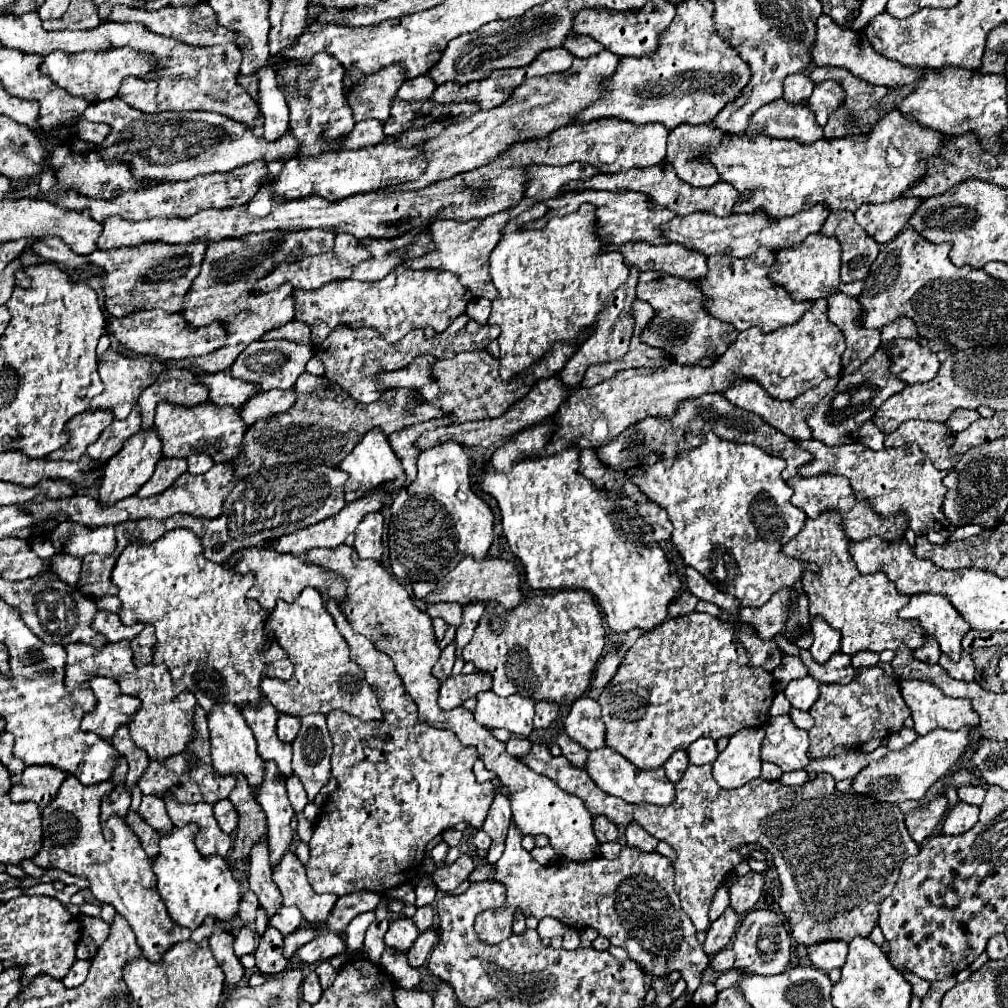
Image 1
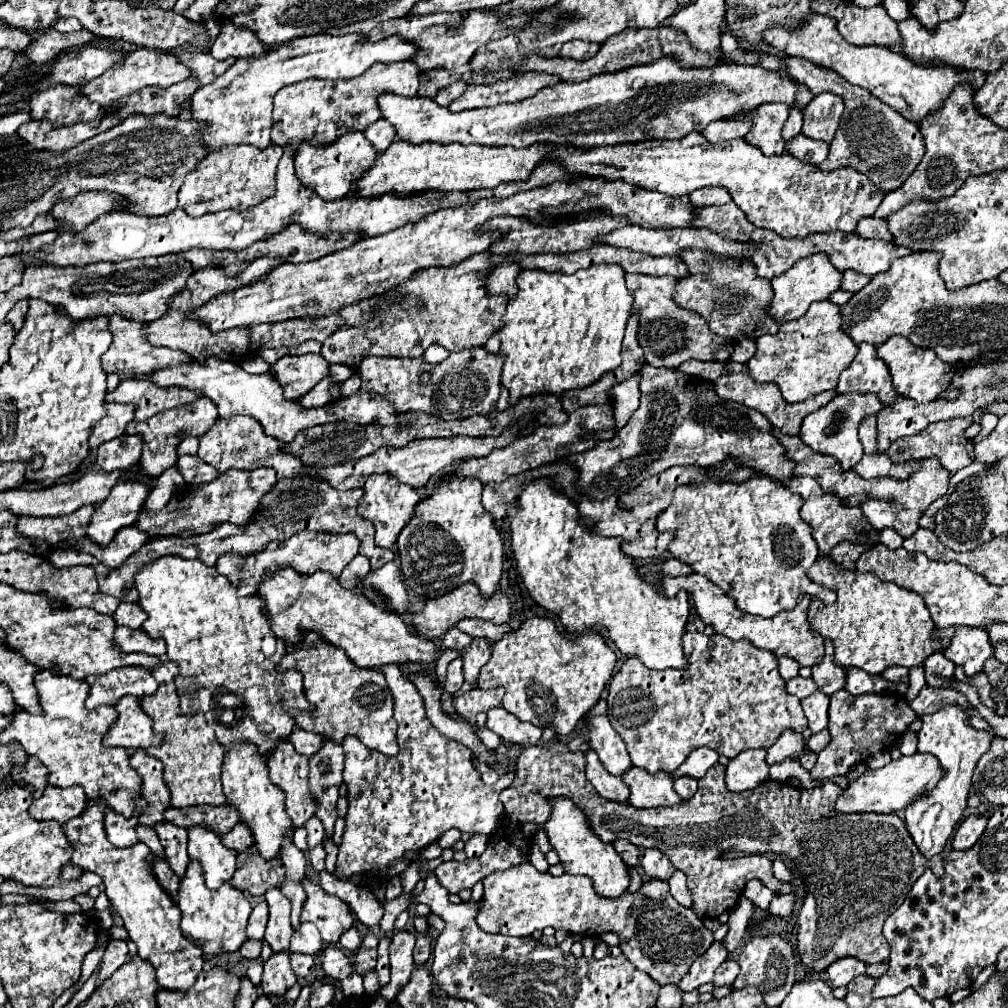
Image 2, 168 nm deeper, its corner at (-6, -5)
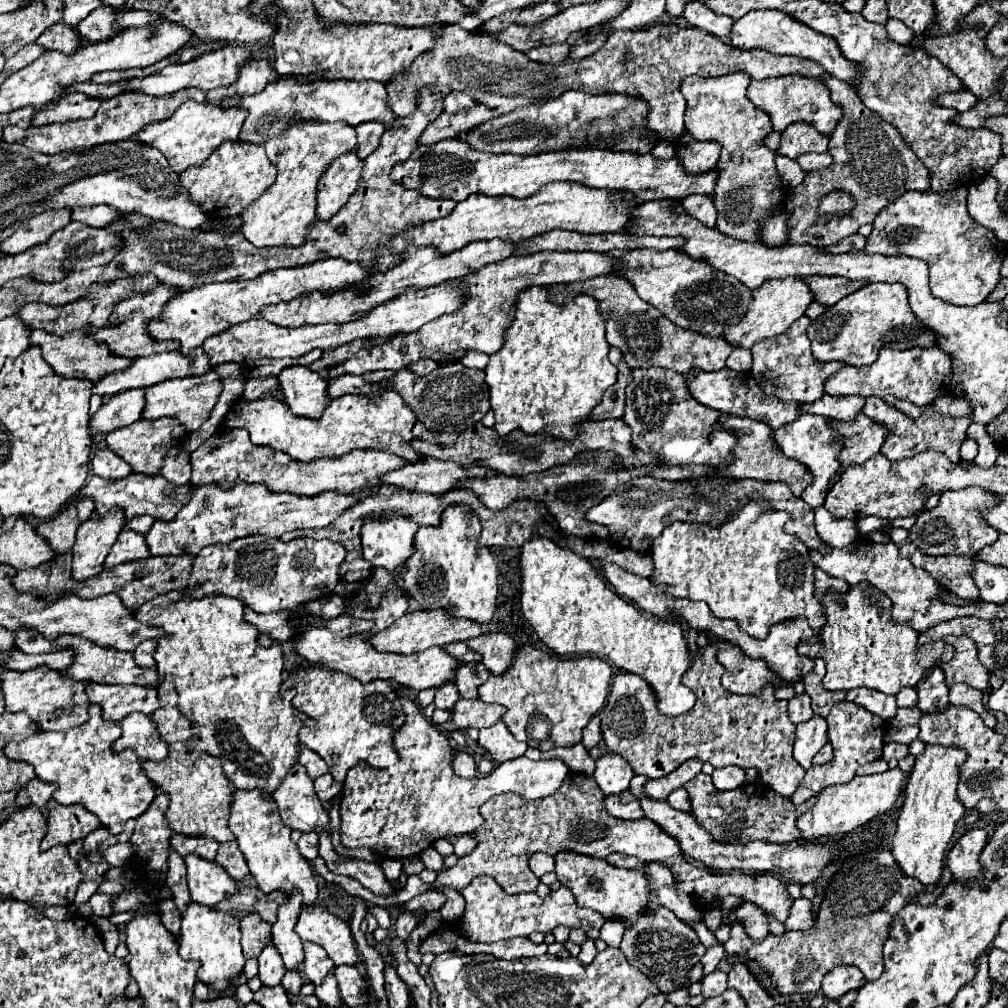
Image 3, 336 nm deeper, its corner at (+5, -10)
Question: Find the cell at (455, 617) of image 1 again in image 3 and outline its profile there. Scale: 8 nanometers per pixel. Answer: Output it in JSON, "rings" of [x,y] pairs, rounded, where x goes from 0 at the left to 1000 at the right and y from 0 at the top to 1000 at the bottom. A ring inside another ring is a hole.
{"rings":[[[484,627],[484,629],[464,635],[462,639],[466,641],[466,645],[478,651],[480,661],[488,669],[498,669],[498,665],[506,661],[508,645],[512,645],[512,637],[508,635],[506,629],[500,629],[500,627],[490,627],[490,629]]]}

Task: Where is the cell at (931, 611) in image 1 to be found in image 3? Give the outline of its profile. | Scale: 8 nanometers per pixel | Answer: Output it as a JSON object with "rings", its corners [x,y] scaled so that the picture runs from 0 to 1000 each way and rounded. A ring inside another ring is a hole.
{"rings":[[[940,631],[937,633],[946,641],[946,653],[933,663],[938,669],[938,679],[944,681],[948,677],[956,677],[964,683],[978,685],[980,681],[980,665],[970,655],[970,645],[964,633],[960,631]]]}

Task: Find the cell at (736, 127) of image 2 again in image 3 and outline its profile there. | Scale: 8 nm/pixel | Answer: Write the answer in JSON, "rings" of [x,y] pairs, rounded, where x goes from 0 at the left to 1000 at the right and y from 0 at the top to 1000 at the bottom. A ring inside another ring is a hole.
{"rings":[[[683,131],[673,141],[673,153],[679,161],[679,169],[687,169],[687,173],[694,173],[694,171],[710,165],[714,147],[716,145],[712,141],[704,141],[704,139],[692,141],[692,139],[685,137]]]}

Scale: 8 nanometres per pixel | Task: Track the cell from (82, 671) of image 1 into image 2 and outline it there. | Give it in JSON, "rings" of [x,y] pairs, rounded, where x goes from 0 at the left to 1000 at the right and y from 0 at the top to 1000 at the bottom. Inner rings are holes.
{"rings":[[[118,662],[110,668],[88,670],[84,676],[90,680],[86,703],[96,703],[100,699],[116,699],[118,691],[124,689],[152,689],[158,682],[150,666],[142,662]]]}

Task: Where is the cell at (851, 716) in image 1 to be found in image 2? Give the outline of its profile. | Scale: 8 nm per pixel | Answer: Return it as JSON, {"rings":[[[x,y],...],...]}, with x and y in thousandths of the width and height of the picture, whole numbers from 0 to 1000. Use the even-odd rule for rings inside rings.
{"rings":[[[838,684],[824,689],[822,699],[822,727],[824,737],[813,747],[811,759],[803,765],[807,775],[818,775],[830,769],[840,769],[848,759],[858,757],[866,747],[884,743],[900,721],[910,713],[896,689],[844,689]]]}

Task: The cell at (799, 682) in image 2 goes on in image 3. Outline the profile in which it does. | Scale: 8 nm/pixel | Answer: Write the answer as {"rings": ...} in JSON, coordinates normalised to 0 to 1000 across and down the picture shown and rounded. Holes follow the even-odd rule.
{"rings":[[[790,688],[788,692],[784,692],[782,694],[782,708],[784,708],[784,712],[786,712],[788,718],[800,716],[806,710],[802,688]]]}

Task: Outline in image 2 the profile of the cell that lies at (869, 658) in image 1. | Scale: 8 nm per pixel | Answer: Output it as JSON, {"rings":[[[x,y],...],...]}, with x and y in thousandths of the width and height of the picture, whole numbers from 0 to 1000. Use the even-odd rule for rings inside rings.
{"rings":[[[883,662],[876,668],[876,672],[880,676],[896,676],[896,678],[902,678],[902,666],[898,662]]]}

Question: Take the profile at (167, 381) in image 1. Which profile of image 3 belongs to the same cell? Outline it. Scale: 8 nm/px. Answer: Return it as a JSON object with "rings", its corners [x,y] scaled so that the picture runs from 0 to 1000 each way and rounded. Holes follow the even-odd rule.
{"rings":[[[157,415],[157,417],[137,417],[127,425],[113,427],[105,435],[105,442],[111,444],[121,456],[125,456],[133,468],[155,472],[161,466],[161,458],[169,444],[181,440],[185,435],[185,425],[175,415]]]}

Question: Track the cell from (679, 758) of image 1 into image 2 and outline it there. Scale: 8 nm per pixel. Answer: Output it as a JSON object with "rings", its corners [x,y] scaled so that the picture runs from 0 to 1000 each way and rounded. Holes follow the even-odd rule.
{"rings":[[[674,771],[674,773],[670,773],[668,781],[670,781],[670,785],[672,785],[678,793],[686,793],[686,791],[689,789],[689,785],[691,785],[691,775],[686,773],[686,771]]]}

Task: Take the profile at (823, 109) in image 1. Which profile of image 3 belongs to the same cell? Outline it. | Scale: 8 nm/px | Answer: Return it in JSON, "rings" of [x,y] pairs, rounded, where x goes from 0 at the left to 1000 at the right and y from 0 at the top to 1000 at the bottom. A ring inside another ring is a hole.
{"rings":[[[788,121],[776,131],[776,141],[772,151],[782,157],[790,157],[800,151],[819,151],[821,149],[821,135],[812,131],[802,121]]]}

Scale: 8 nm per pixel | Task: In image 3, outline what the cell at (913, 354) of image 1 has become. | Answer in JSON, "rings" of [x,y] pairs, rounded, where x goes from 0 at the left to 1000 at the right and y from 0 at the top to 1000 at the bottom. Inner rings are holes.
{"rings":[[[925,343],[921,347],[905,345],[905,347],[885,347],[885,345],[873,345],[871,357],[861,363],[837,363],[833,369],[829,369],[825,375],[821,375],[817,387],[825,393],[841,393],[841,391],[853,391],[853,393],[889,393],[893,397],[901,397],[909,403],[923,401],[929,393],[942,391],[940,379],[944,373],[942,355],[933,347],[931,343]]]}

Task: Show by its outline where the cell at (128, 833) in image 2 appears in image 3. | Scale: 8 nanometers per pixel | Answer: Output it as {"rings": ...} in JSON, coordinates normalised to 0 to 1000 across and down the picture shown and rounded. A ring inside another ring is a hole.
{"rings":[[[99,819],[95,821],[93,825],[89,825],[85,831],[83,831],[83,839],[81,843],[105,843],[109,841],[111,837],[117,837],[117,835],[129,835],[129,825],[123,823],[121,827],[109,827],[109,823],[105,819]]]}

